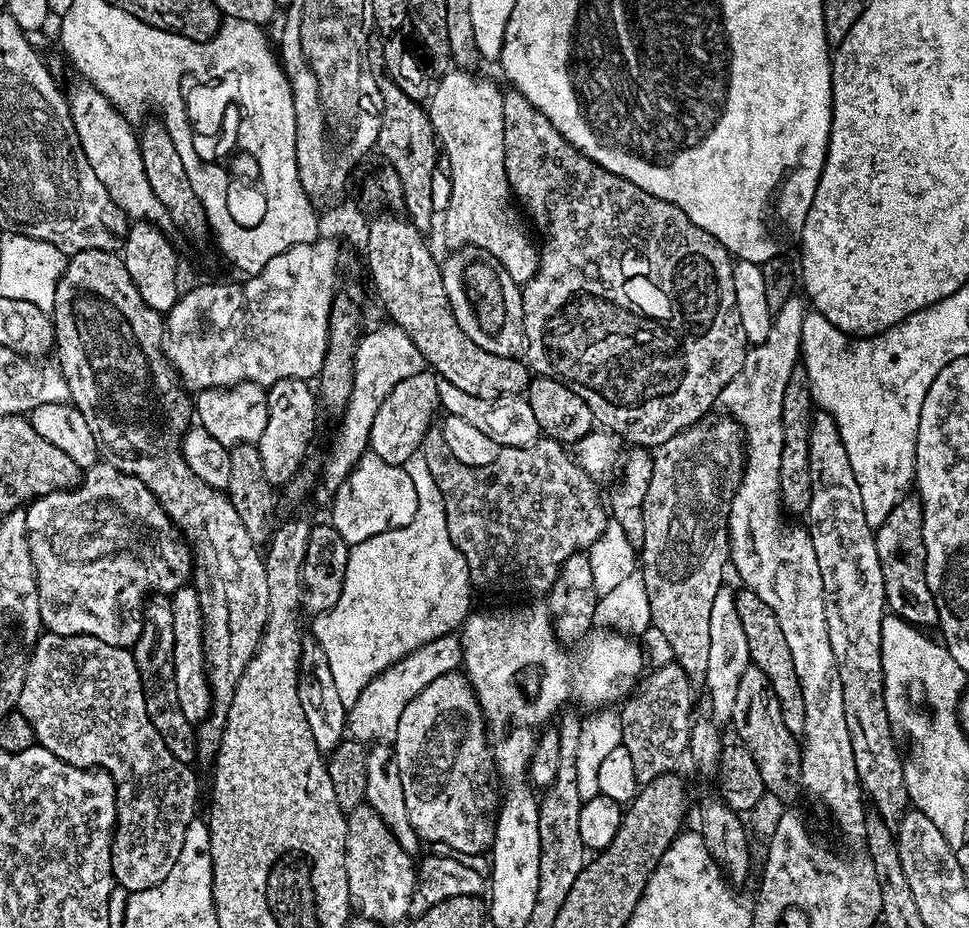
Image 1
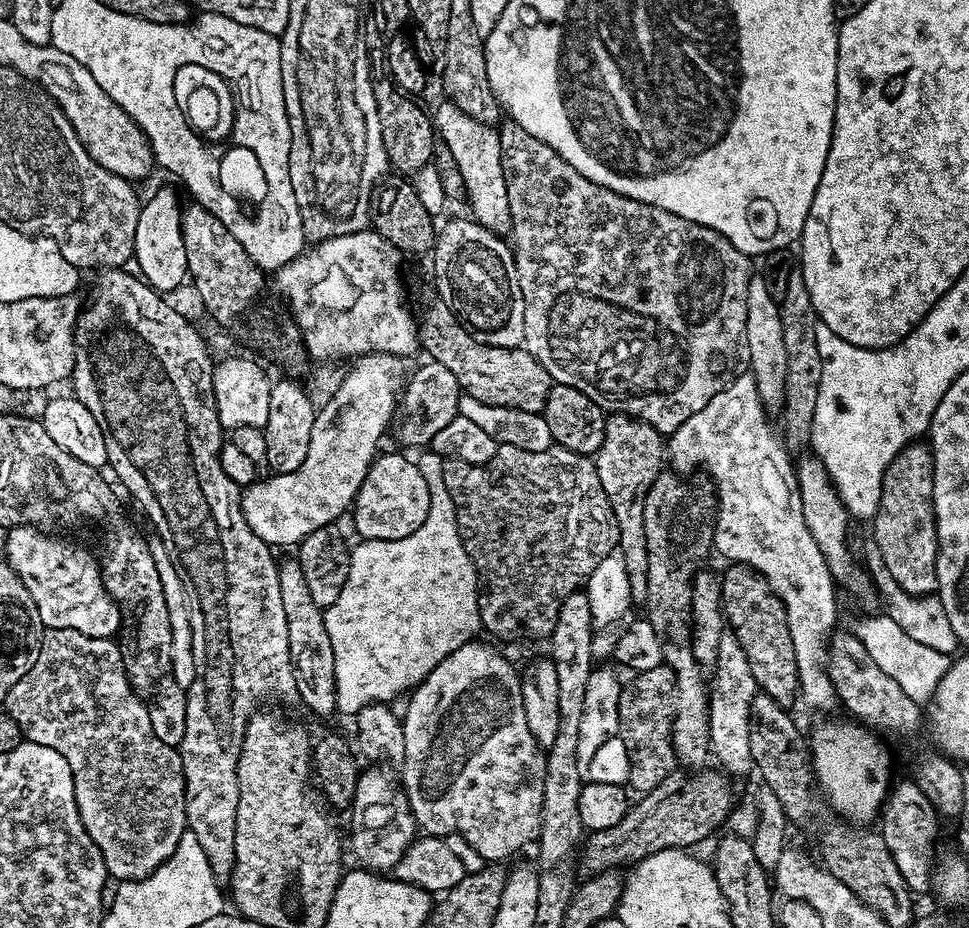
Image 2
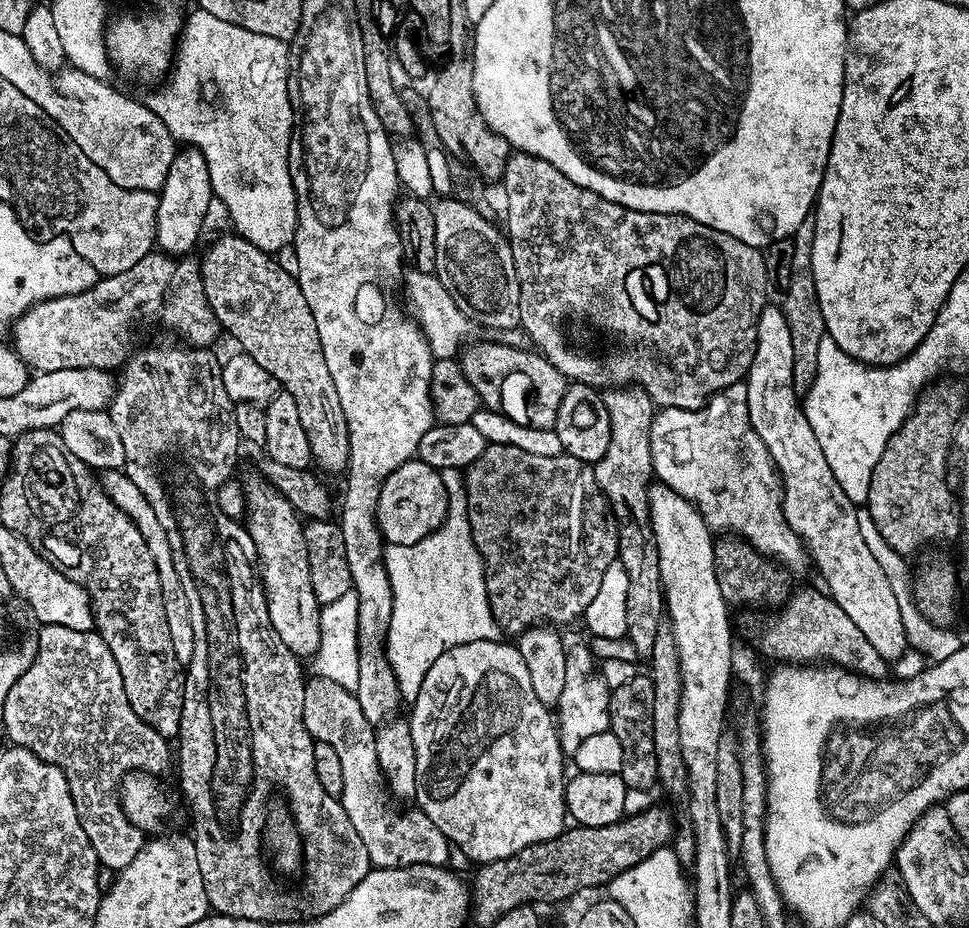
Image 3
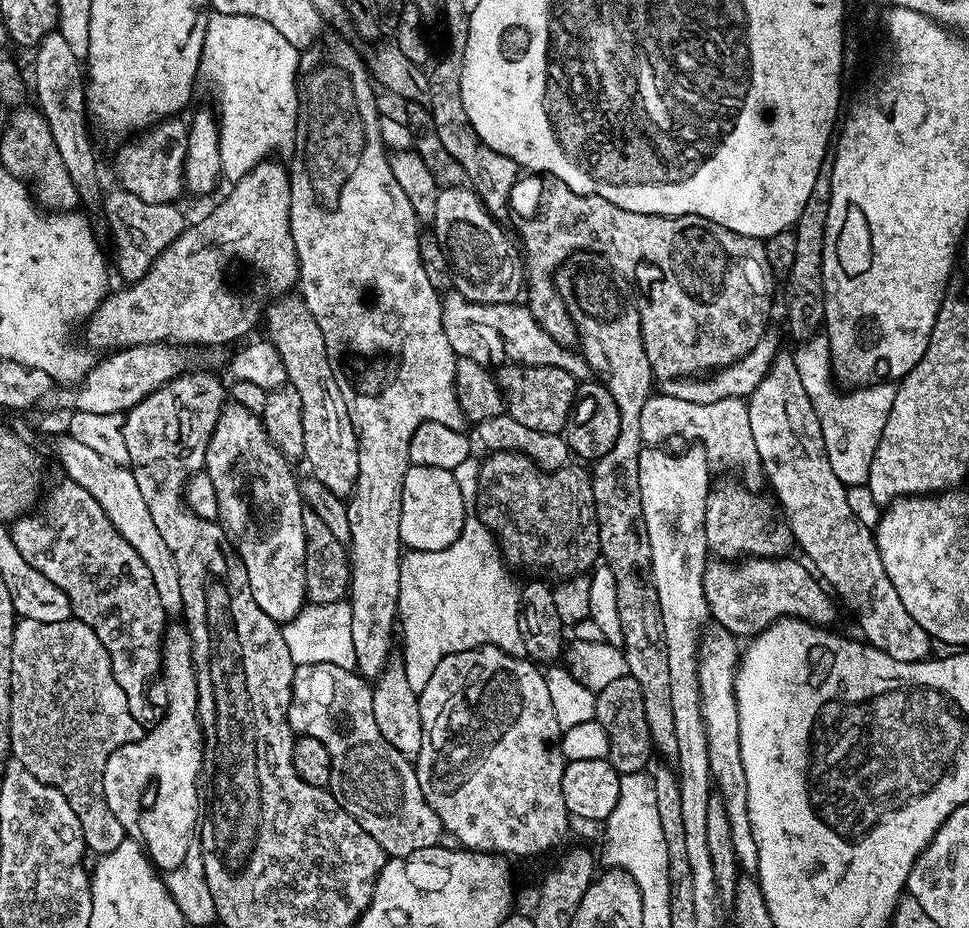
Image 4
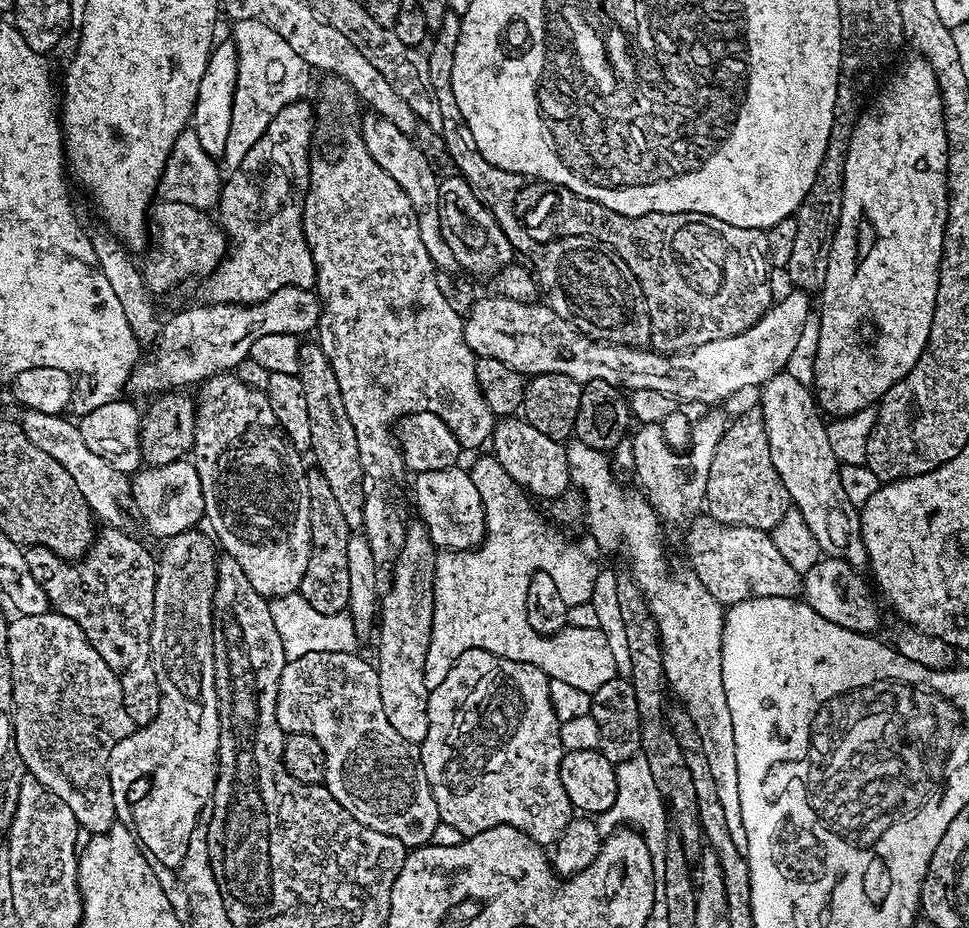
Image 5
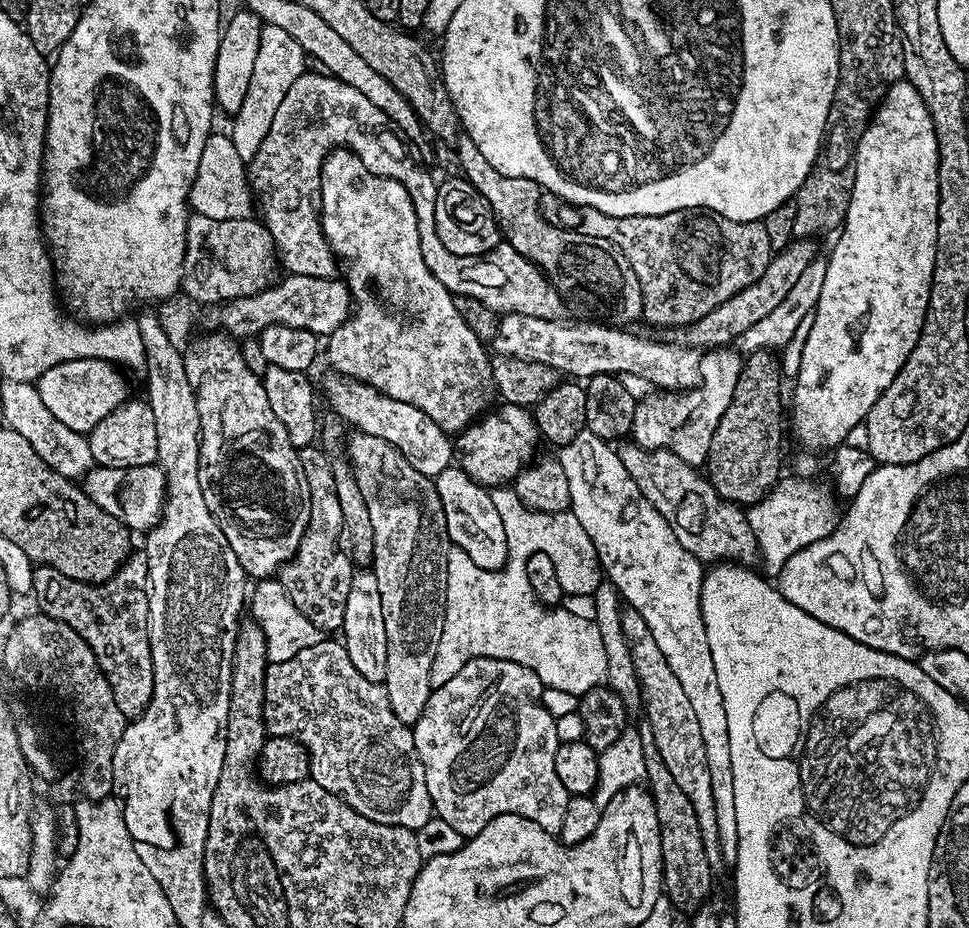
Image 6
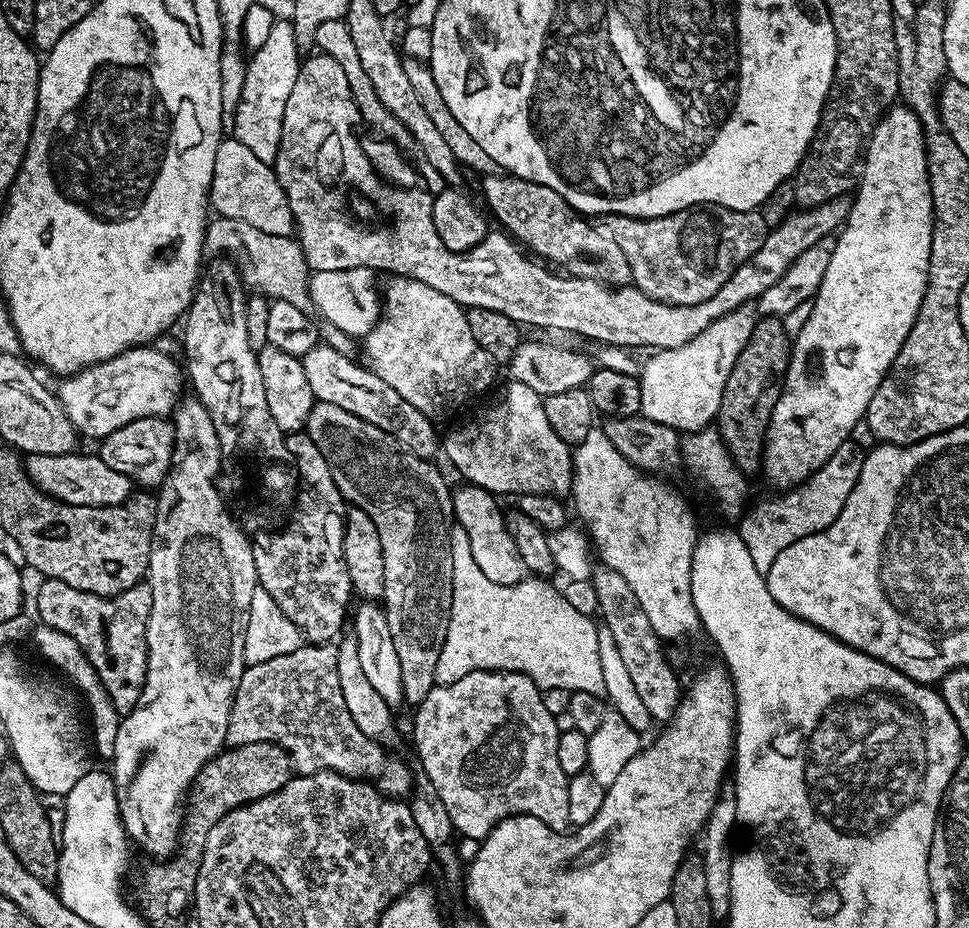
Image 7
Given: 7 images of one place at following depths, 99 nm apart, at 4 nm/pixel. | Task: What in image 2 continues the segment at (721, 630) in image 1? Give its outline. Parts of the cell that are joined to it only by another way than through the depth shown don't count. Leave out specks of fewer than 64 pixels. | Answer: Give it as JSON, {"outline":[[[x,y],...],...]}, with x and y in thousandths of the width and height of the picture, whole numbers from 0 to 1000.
{"outline":[[[748,679],[741,692],[741,705],[737,723],[733,728],[733,751],[731,753],[731,801],[738,822],[748,836],[777,835],[778,824],[774,813],[774,778],[776,777],[776,756],[782,742],[778,726],[774,726],[774,713],[770,713],[770,700],[762,692],[760,684]]]}

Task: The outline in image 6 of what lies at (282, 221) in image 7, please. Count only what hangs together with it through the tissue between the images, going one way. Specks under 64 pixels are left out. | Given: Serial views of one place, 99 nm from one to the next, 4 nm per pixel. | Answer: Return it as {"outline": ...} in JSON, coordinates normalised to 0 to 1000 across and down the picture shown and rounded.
{"outline":[[[238,145],[216,147],[208,162],[208,175],[204,175],[204,188],[198,197],[194,219],[201,232],[222,237],[255,237],[261,232],[262,204],[257,197],[257,182],[246,162],[241,162]]]}

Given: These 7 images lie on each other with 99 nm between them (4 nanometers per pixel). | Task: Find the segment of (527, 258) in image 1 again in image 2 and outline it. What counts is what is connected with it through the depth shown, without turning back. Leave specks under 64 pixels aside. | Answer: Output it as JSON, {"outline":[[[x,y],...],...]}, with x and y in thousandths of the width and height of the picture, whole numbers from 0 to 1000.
{"outline":[[[457,111],[448,120],[448,138],[475,184],[475,194],[479,197],[479,207],[483,210],[484,222],[487,223],[486,236],[502,244],[502,248],[506,248],[511,254],[523,255],[528,248],[528,236],[522,209],[522,192],[518,183],[515,141],[509,135],[490,129],[474,112]]]}

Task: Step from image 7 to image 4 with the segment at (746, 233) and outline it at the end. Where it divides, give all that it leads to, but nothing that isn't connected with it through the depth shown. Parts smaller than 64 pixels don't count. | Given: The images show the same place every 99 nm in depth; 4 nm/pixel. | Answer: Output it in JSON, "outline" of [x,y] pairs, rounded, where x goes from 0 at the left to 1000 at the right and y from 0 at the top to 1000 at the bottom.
{"outline":[[[541,188],[534,192],[526,205],[524,226],[527,240],[533,240],[533,246],[537,249],[538,260],[536,259],[536,262],[539,264],[539,280],[543,286],[543,315],[546,315],[546,324],[544,323],[546,329],[554,330],[553,328],[559,327],[560,323],[571,322],[572,291],[577,289],[583,280],[589,278],[593,272],[618,274],[637,294],[645,293],[646,296],[652,297],[657,313],[660,314],[660,320],[655,320],[654,327],[660,334],[660,350],[665,361],[667,386],[671,386],[673,404],[678,411],[714,407],[719,403],[730,402],[732,399],[748,397],[751,392],[756,392],[757,389],[763,388],[765,384],[776,377],[778,373],[782,373],[782,369],[788,363],[789,357],[794,352],[793,335],[797,332],[797,306],[799,306],[799,298],[795,287],[792,284],[787,259],[779,259],[776,254],[757,252],[757,248],[749,248],[749,244],[741,244],[741,239],[733,239],[723,233],[679,233],[642,226],[642,222],[634,222],[634,218],[625,218],[625,213],[602,211],[600,207],[593,207],[588,200],[584,200],[584,196],[560,188]]]}

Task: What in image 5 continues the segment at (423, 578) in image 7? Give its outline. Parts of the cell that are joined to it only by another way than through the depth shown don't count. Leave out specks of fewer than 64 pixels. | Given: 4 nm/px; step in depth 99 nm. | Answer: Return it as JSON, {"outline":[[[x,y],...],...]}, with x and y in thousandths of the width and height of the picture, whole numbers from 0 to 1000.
{"outline":[[[422,564],[412,599],[404,609],[405,630],[398,634],[390,651],[390,685],[392,681],[392,712],[387,712],[386,719],[390,726],[392,747],[394,748],[394,765],[398,769],[402,782],[419,795],[419,800],[430,804],[437,802],[442,786],[442,747],[444,742],[438,734],[438,718],[440,705],[444,698],[446,667],[448,666],[448,640],[446,633],[450,626],[450,605],[452,592],[447,586],[444,575],[437,564]]]}

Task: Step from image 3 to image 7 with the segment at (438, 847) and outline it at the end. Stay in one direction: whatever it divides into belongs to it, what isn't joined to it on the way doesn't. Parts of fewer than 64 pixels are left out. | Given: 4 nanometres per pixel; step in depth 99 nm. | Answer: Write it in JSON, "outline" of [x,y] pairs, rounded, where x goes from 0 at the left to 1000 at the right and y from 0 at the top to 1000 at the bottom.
{"outline":[[[318,692],[299,705],[279,709],[279,713],[255,717],[244,740],[244,750],[239,754],[239,768],[231,800],[240,806],[254,804],[258,800],[283,800],[297,809],[301,816],[302,829],[312,836],[322,836],[334,829],[351,832],[353,835],[377,832],[377,835],[392,841],[398,856],[417,853],[423,846],[422,829],[411,825],[405,818],[397,818],[388,803],[380,802],[380,797],[372,792],[365,774],[361,774],[361,765],[357,765],[353,739],[349,735],[347,698],[342,693]]]}

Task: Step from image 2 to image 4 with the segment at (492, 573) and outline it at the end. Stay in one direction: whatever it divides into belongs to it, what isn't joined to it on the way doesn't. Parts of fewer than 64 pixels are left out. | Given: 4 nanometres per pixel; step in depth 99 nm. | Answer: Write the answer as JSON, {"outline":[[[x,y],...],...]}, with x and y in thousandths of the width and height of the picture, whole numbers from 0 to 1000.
{"outline":[[[505,486],[503,490],[495,496],[493,532],[489,547],[510,574],[517,600],[529,613],[562,612],[575,623],[606,617],[620,602],[610,512],[599,504],[590,504],[591,502],[562,506],[537,487]]]}

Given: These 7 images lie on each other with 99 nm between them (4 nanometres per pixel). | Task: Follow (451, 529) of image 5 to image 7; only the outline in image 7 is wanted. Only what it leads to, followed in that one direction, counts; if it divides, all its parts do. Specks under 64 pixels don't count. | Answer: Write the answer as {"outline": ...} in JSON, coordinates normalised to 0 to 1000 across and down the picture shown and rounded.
{"outline":[[[476,520],[475,527],[466,530],[466,554],[470,564],[477,572],[478,581],[485,584],[485,597],[489,597],[489,606],[493,606],[493,614],[506,623],[506,627],[515,629],[533,629],[542,624],[543,613],[535,597],[535,588],[530,588],[530,580],[524,570],[521,553],[516,553],[516,543],[511,533],[495,526],[491,522]]]}

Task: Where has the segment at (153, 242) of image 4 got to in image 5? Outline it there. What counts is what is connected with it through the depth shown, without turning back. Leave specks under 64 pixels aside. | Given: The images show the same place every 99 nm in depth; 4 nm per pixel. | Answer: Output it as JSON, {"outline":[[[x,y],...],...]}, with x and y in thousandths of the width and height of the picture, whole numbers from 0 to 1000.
{"outline":[[[165,216],[156,225],[155,241],[159,250],[161,246],[161,273],[154,278],[151,288],[154,307],[169,306],[172,302],[194,302],[197,297],[214,300],[236,272],[236,258],[226,240],[214,227],[192,218]]]}

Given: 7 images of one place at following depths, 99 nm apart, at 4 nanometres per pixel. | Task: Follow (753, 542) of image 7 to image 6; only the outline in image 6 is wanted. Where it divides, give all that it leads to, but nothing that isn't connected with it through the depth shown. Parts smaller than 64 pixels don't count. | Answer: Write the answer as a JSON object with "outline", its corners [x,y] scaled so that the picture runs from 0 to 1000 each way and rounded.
{"outline":[[[815,513],[802,522],[793,533],[771,548],[771,561],[778,572],[783,588],[783,600],[788,606],[787,615],[794,622],[802,622],[807,610],[819,597],[847,583],[860,573],[865,564],[865,551],[860,529],[842,522],[843,518]]]}

